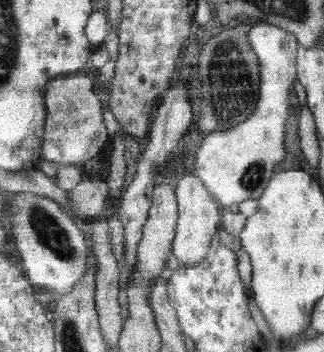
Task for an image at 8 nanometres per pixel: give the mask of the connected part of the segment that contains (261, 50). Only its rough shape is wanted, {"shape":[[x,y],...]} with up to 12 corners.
{"shape":[[248,32],[262,96],[248,124],[208,134],[195,157],[226,208],[259,200],[286,158],[299,41]]}

